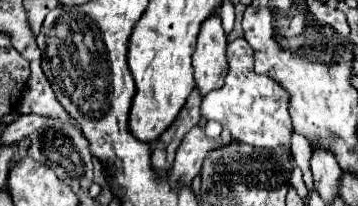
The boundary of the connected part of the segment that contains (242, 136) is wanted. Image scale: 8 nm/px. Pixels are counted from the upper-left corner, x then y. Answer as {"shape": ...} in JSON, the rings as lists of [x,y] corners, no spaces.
{"shape":[[[244,38],[228,42],[226,58],[230,66],[226,74],[226,82],[220,90],[212,90],[204,96],[200,106],[202,118],[216,120],[218,124],[222,124],[222,128],[228,130],[236,142],[244,142],[254,148],[268,148],[268,150],[284,146],[288,150],[292,136],[292,120],[288,112],[290,94],[274,78],[258,76],[254,72],[254,62],[252,62],[254,58]]]}

